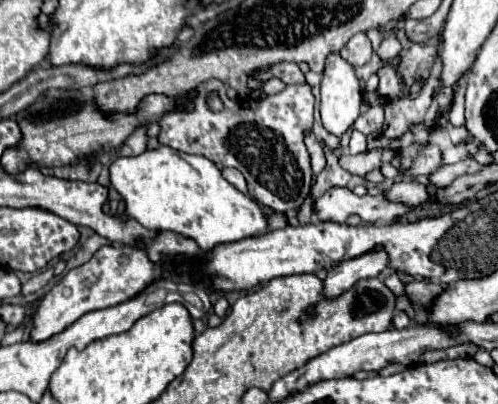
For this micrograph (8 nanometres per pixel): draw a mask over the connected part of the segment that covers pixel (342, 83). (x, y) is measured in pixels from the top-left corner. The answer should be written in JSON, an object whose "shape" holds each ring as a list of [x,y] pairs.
{"shape":[[[332,53],[326,59],[320,93],[324,129],[336,137],[342,137],[360,117],[360,105],[362,89],[354,75],[354,67],[346,63],[338,53]]]}

